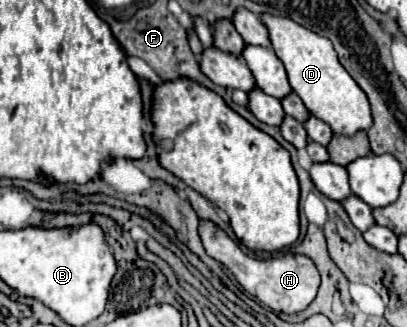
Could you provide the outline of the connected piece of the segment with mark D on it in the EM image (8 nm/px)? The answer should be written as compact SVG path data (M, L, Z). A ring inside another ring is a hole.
M259 16L269 30L271 46L277 58L285 64L293 92L305 102L309 112L319 120L327 122L335 134L353 136L359 130L369 130L373 126L371 106L365 92L349 76L349 72L339 64L337 52L329 38L301 28L293 20L279 16Z

